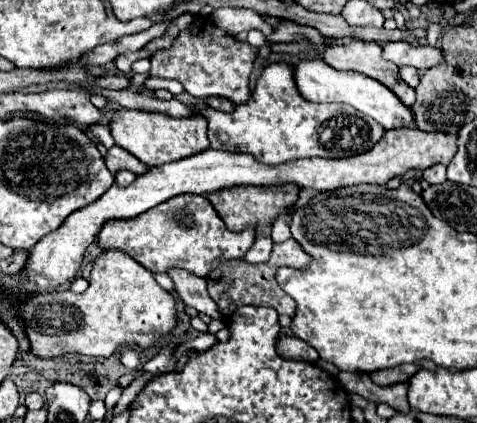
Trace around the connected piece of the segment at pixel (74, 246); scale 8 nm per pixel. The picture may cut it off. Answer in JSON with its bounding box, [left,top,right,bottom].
[22,128,456,294]

